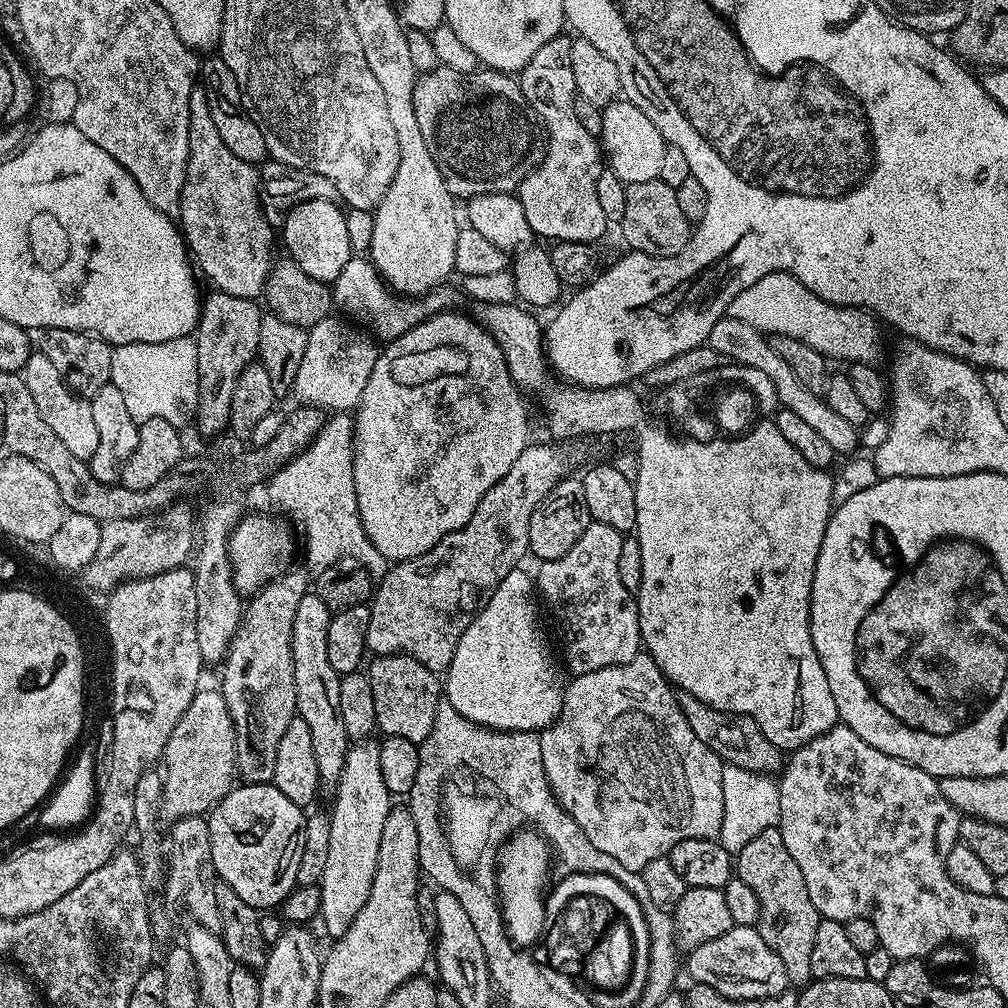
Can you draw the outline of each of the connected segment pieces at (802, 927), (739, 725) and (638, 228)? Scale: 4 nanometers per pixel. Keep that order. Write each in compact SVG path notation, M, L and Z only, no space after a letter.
M779 827L762 830L762 834L746 842L746 846L735 853L734 872L738 879L754 890L758 898L760 921L755 927L762 934L762 942L766 942L766 946L778 954L782 967L786 969L789 985L807 985L813 979L810 953L814 947L814 933L822 917L814 902L810 902L802 870L798 870L798 862L790 858L790 850L786 850L786 842L782 842Z
M684 694L679 697L682 710L686 714L686 720L690 722L690 730L694 735L714 754L718 754L725 764L733 764L751 772L763 772L776 774L783 769L786 763L785 753L766 734L762 734L762 726L754 722L754 718L743 716L737 712L723 712L714 710L714 706L706 706L706 702L698 702L698 698Z
M659 179L627 185L626 214L622 214L618 231L624 235L627 247L633 252L651 256L673 256L684 249L694 228L688 223L686 214L682 214L678 207L676 190Z

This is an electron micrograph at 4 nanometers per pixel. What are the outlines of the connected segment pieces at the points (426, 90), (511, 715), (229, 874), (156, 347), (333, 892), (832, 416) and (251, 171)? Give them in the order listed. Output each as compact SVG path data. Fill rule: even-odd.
M438 66L433 72L423 73L417 79L414 86L414 114L418 114L418 127L422 130L422 138L426 138L426 146L430 146L430 154L434 158L434 162L438 162L438 170L442 170L442 178L446 182L448 189L451 190L453 197L467 198L478 194L515 193L519 189L520 184L528 177L529 172L533 172L540 167L540 164L544 161L546 151L544 125L536 117L536 112L530 106L530 102L526 102L526 98L520 89L520 81L515 75L506 72L493 72L491 70L459 72L458 70L450 70L449 68Z
M523 567L510 570L470 626L466 626L446 673L448 681L442 684L447 707L497 732L539 733L555 722L564 701L566 684L560 681L552 665L552 652L544 645L534 580L524 571Z
M271 782L241 783L207 813L206 819L210 830L210 854L222 883L230 886L242 902L250 902L250 906L258 910L272 910L281 905L297 886L305 809L290 802L290 798Z
M192 336L157 344L118 344L112 349L110 383L123 395L130 416L137 422L166 418L177 426L193 423L198 406L198 350Z
M379 739L355 741L344 756L344 769L340 781L334 786L336 805L330 808L330 854L326 861L326 872L318 881L321 898L318 916L320 920L324 919L324 928L332 938L339 938L348 929L350 922L358 918L358 910L366 906L366 898L370 898L370 886L378 866L378 846L382 846L382 826L386 826L386 818L394 807L393 797L386 790L386 781L382 779L379 753Z
M726 314L721 320L714 322L714 330L710 330L706 343L714 350L718 350L718 354L731 363L754 367L766 374L777 390L779 407L789 408L791 412L798 414L798 418L804 419L830 445L830 450L844 454L844 452L854 451L856 444L858 448L862 436L857 425L846 422L846 418L830 410L830 406L825 403L823 397L810 394L810 390L806 390L806 386L798 382L798 377L791 372L790 366L780 357L778 350L770 346L765 333L754 330L754 326L746 326L746 322L738 322L738 318Z
M193 88L190 154L180 195L178 227L199 275L203 279L205 276L215 291L234 294L234 298L256 300L263 293L274 260L272 228L268 225L269 217L262 211L259 186L257 165L242 162L226 147L218 126L214 126L214 118L210 118L210 102L206 102L203 88Z

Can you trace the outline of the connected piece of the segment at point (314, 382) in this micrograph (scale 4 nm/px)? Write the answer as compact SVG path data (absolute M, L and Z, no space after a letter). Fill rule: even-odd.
M336 319L323 320L313 328L307 329L306 354L302 354L302 366L298 366L298 378L294 378L291 391L293 397L297 396L300 399L297 401L301 405L319 408L325 414L351 413L359 408L362 390L366 390L366 382L370 382L370 370L374 370L374 362L378 355L377 341L367 331L353 326L347 319Z

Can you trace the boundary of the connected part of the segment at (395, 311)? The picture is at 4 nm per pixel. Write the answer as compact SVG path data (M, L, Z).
M354 256L350 262L346 262L331 289L335 309L342 310L341 313L353 321L358 320L357 323L366 327L377 339L384 339L384 342L396 340L421 321L449 309L454 298L453 292L446 286L433 289L421 302L399 298L388 288L372 262L364 256Z

